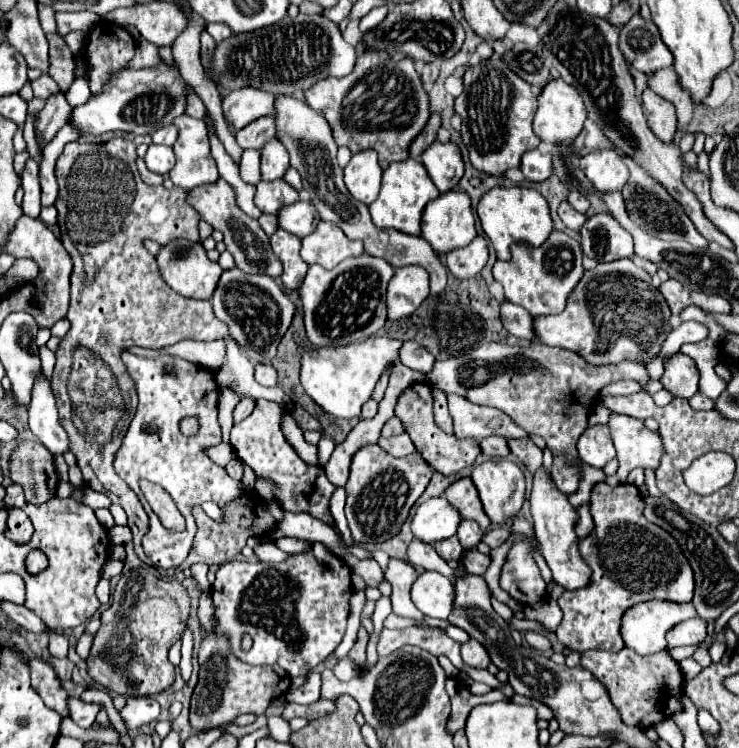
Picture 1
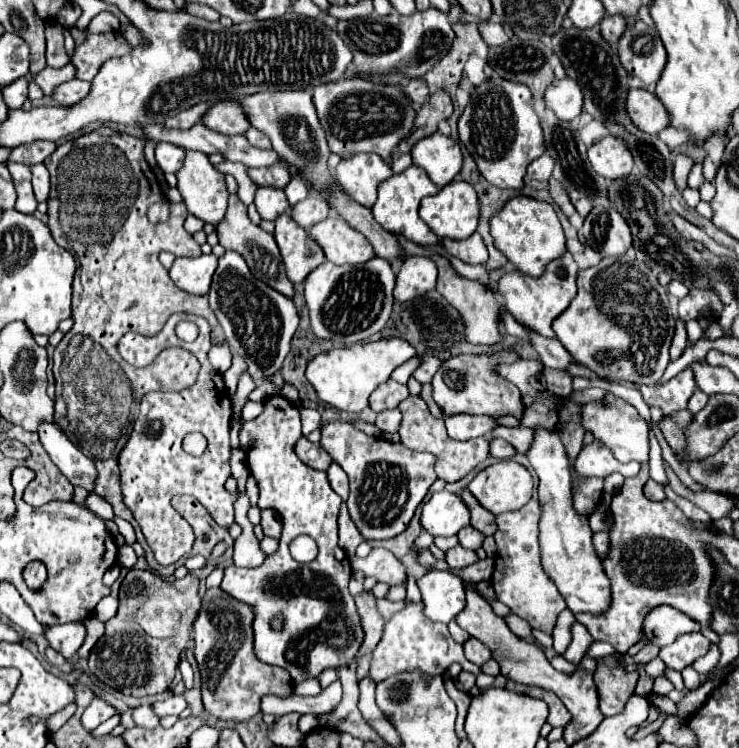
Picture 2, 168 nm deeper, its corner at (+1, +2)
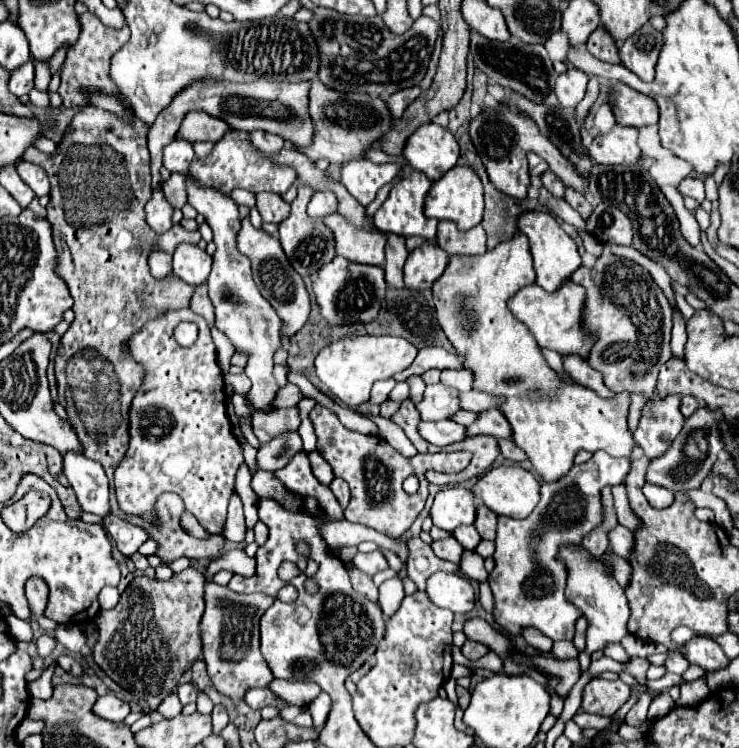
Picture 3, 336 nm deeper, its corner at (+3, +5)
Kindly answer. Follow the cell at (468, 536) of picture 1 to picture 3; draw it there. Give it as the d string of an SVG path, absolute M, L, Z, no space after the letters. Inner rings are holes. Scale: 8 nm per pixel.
M460 525L460 527L456 527L456 531L452 531L452 535L458 539L458 543L464 549L470 549L470 551L476 549L476 545L480 543L480 535L472 525Z

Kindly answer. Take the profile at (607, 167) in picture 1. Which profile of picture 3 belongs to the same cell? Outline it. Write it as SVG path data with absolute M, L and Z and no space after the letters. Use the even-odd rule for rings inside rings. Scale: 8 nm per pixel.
M614 125L608 133L596 135L588 147L588 153L602 165L632 165L640 159L640 147L636 143L638 129Z

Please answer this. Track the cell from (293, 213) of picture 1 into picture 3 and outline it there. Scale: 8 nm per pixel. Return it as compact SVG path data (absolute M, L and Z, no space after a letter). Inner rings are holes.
M318 191L314 193L308 205L308 215L314 219L322 219L324 215L336 213L336 207L338 207L338 199L336 195L332 195L332 191Z

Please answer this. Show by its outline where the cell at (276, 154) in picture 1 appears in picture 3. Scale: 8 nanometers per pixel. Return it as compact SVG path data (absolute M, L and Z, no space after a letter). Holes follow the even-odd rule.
M230 129L228 135L224 135L224 139L220 139L212 153L206 155L204 159L196 159L190 169L188 169L188 177L192 177L194 183L202 185L202 187L212 187L224 195L230 195L234 189L248 189L252 193L278 193L284 195L292 183L296 181L296 169L288 167L288 165L278 165L272 159L268 159L264 153L260 153L246 131L236 131Z

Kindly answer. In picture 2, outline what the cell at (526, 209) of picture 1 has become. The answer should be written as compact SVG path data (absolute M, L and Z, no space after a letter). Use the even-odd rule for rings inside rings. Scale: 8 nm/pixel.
M524 194L510 198L502 210L490 218L490 234L494 238L494 246L514 264L514 268L530 276L540 276L544 266L566 250L564 232L554 208L544 200Z

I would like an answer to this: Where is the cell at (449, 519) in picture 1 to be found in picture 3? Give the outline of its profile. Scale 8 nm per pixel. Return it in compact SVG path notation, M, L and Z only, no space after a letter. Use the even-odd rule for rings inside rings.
M446 487L438 491L432 511L434 525L452 533L458 525L472 525L476 519L476 497L464 487Z

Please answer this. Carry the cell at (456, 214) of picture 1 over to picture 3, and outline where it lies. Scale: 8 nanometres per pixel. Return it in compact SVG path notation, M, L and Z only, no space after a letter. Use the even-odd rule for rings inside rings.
M456 165L452 167L440 181L434 181L430 187L430 193L426 197L426 217L434 217L438 221L450 219L458 225L458 229L470 229L482 221L484 213L484 189L480 183L480 177L474 173L472 167Z

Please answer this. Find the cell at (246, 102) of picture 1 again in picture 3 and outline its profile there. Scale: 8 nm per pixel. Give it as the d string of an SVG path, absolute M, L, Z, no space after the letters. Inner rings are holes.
M190 111L178 129L178 137L186 139L188 143L194 143L194 141L216 143L224 137L228 129L230 129L228 123L224 123L222 119L210 117L208 113L202 113L202 111Z

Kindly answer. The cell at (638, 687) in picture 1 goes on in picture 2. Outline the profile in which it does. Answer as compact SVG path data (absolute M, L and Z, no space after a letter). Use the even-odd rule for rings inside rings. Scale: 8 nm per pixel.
M624 654L596 658L598 664L596 664L594 682L598 688L600 710L604 716L614 716L624 710L640 678L636 670L626 672L622 666L622 660L624 660Z

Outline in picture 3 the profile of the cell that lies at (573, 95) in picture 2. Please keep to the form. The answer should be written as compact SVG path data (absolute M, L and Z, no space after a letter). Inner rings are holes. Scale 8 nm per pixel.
M570 67L556 79L556 97L562 107L576 107L584 97L588 75Z

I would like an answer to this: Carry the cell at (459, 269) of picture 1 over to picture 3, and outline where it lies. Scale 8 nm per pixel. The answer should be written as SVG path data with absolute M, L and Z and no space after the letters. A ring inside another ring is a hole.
M438 223L438 245L450 255L480 255L486 251L486 233L482 225L460 231L456 223Z

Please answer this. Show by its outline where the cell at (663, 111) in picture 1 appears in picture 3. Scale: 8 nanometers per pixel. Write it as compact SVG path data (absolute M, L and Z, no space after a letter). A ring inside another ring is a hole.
M616 83L610 91L610 105L616 123L630 127L646 127L658 123L658 105L654 99L630 89L624 83Z

